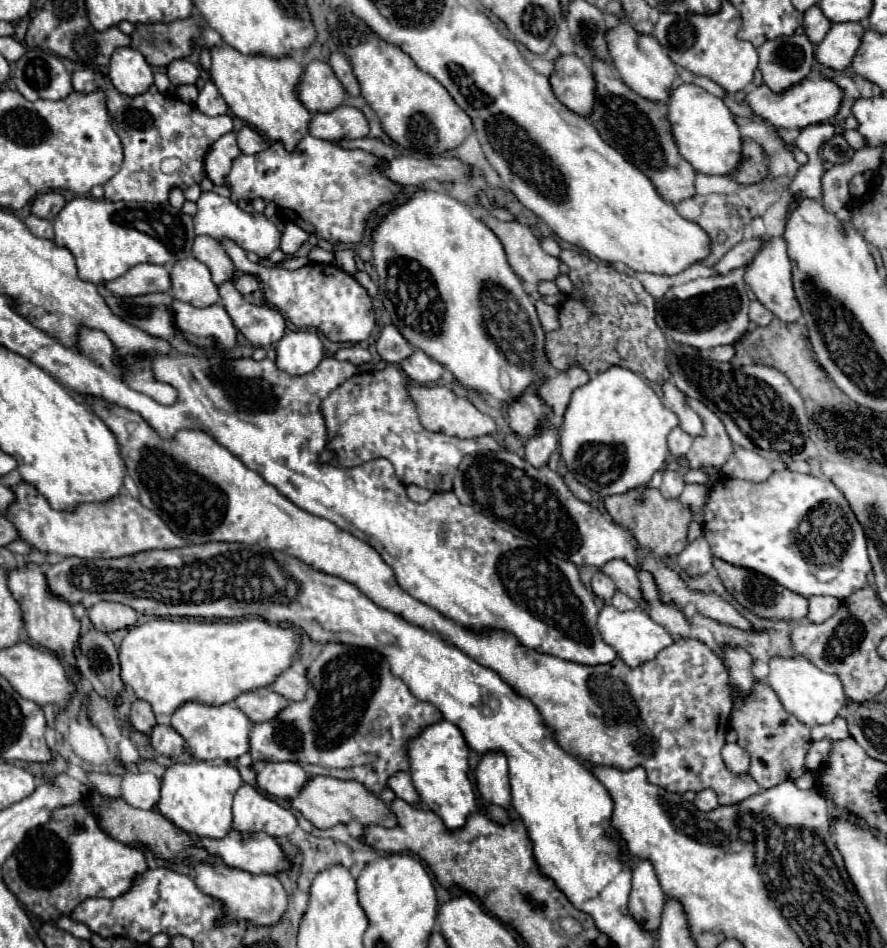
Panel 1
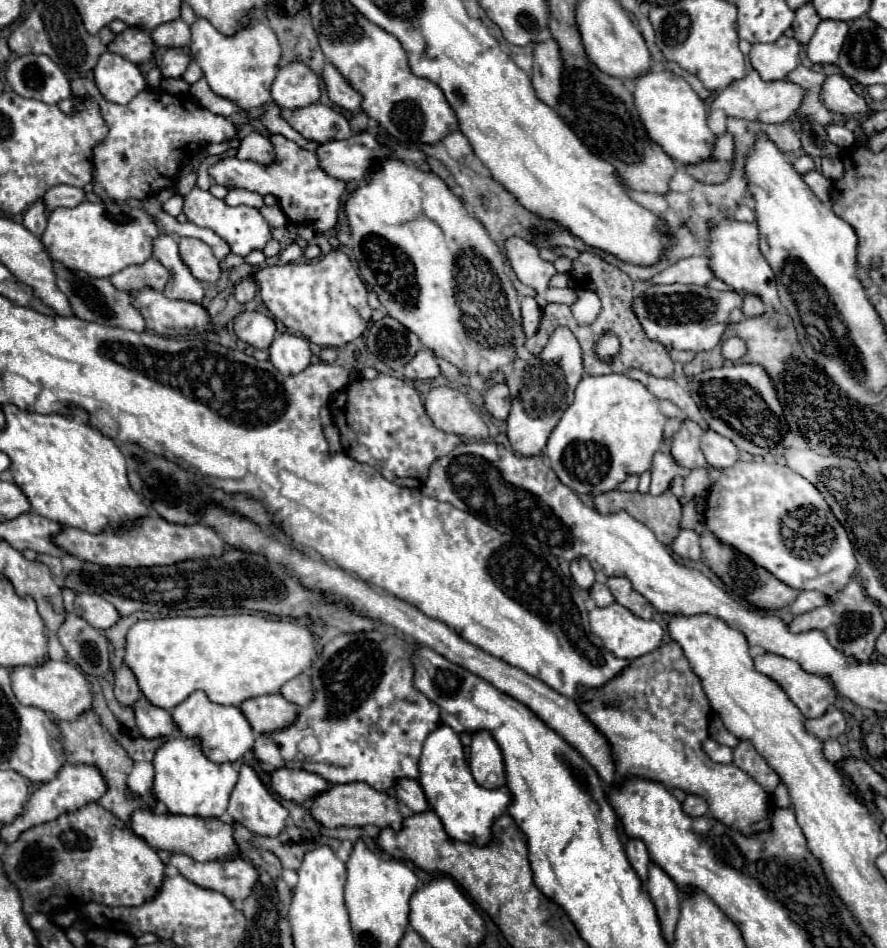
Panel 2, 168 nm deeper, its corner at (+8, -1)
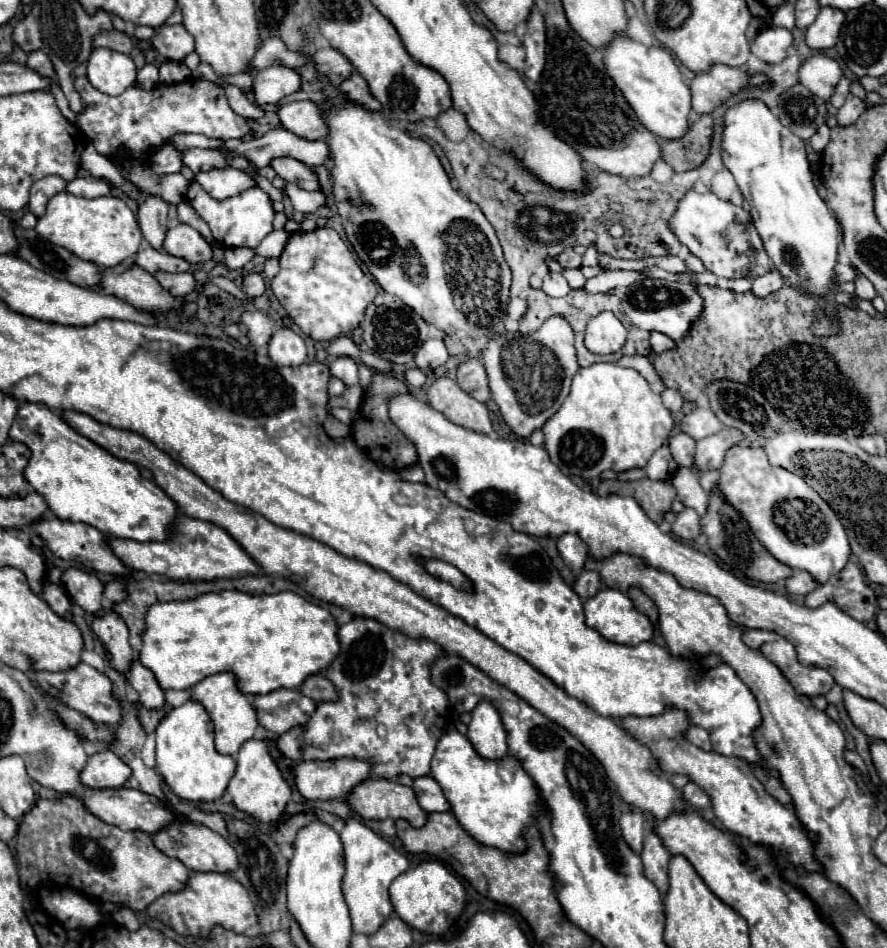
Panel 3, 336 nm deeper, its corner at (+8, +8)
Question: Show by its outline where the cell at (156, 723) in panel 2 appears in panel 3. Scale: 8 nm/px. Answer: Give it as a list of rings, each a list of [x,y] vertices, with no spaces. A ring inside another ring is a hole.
[[[132,660],[128,670],[128,682],[138,690],[140,704],[146,708],[162,708],[164,706],[164,690],[160,688],[156,676],[140,664],[140,660]]]

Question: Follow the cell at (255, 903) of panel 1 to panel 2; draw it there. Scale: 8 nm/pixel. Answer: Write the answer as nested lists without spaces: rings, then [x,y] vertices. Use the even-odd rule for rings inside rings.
[[[174,853],[168,865],[178,869],[180,875],[184,875],[190,883],[210,891],[218,891],[234,903],[250,897],[258,883],[258,871],[250,861],[244,859],[200,863],[188,855]]]

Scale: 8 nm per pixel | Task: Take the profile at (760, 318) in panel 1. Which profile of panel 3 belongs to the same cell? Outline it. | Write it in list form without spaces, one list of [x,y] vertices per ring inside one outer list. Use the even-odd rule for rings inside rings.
[[[772,268],[768,274],[758,276],[758,278],[752,280],[752,292],[756,296],[768,296],[768,294],[780,290],[784,286],[784,282],[786,282],[784,276],[776,268]]]

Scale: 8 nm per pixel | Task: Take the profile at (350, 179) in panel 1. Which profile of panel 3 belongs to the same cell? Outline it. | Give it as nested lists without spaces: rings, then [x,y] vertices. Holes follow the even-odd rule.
[[[188,148],[180,152],[182,164],[188,166],[192,172],[204,172],[210,168],[226,168],[226,160],[218,156],[218,152],[212,150],[200,150],[200,148]]]

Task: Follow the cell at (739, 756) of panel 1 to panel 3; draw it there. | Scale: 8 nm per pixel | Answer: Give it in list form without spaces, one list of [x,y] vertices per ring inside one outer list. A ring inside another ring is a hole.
[[[690,726],[690,728],[686,728],[684,738],[686,738],[690,744],[694,744],[694,746],[698,746],[698,748],[702,748],[702,750],[710,750],[710,738],[706,736],[706,730],[704,730],[704,728],[694,728],[694,726]]]

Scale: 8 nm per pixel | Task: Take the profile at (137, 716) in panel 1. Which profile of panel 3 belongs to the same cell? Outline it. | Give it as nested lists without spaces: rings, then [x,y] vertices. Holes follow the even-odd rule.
[[[108,610],[102,616],[94,616],[92,630],[102,640],[104,648],[108,652],[110,666],[114,670],[126,674],[130,668],[130,662],[136,658],[136,654],[132,652],[132,648],[128,644],[128,628],[126,628],[124,620],[114,610]]]

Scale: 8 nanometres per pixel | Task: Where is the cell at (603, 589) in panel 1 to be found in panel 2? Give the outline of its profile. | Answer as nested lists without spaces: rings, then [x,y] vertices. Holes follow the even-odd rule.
[[[582,557],[578,561],[570,563],[570,571],[572,571],[572,579],[582,587],[582,589],[590,589],[596,583],[596,573],[590,567],[590,563]]]

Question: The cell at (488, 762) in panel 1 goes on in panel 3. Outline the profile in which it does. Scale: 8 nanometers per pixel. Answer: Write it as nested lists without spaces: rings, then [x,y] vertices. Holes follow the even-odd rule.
[[[480,700],[470,714],[472,720],[468,724],[468,740],[474,744],[476,752],[488,760],[506,756],[506,730],[502,726],[498,708],[488,700]]]

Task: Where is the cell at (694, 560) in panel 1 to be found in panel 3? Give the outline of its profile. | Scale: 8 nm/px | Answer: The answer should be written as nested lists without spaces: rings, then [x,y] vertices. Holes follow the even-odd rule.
[[[684,508],[674,520],[672,532],[682,540],[694,540],[700,534],[700,516],[692,508]]]

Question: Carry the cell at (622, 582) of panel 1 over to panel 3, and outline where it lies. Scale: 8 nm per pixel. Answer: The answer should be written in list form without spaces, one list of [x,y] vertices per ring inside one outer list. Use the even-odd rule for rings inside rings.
[[[630,588],[626,594],[634,600],[634,606],[638,608],[638,612],[642,612],[644,616],[648,616],[654,624],[658,622],[658,610],[656,610],[654,602],[652,602],[642,590],[638,590],[638,588]]]

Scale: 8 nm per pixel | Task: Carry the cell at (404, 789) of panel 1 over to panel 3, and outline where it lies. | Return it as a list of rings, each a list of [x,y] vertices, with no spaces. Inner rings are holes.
[[[420,776],[414,780],[414,792],[418,798],[418,804],[428,812],[448,812],[450,810],[450,802],[446,800],[442,788],[438,786],[438,782],[432,776]]]

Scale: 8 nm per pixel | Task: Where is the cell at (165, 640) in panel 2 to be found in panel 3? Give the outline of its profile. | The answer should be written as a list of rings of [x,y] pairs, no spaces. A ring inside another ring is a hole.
[[[210,592],[192,600],[158,602],[146,614],[144,646],[140,662],[150,668],[164,690],[186,690],[218,672],[234,672],[244,694],[268,694],[278,688],[300,688],[302,682],[312,674],[322,674],[330,668],[332,660],[340,652],[338,624],[332,614],[316,606],[294,592],[278,594],[246,594],[246,592]]]

